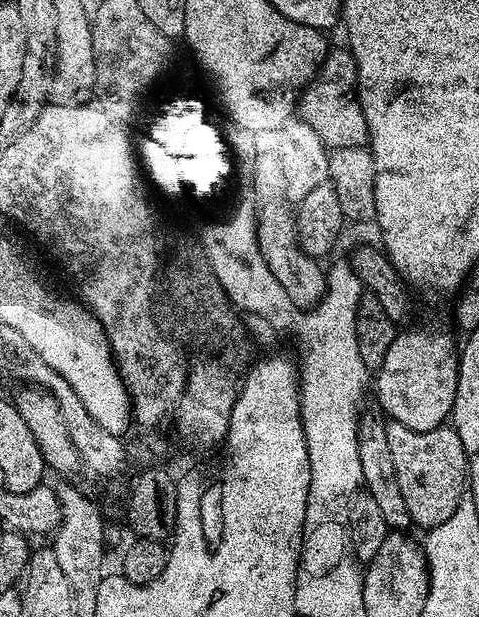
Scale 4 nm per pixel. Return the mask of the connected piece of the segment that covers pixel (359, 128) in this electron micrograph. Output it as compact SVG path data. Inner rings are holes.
M331 48L327 52L326 61L318 69L318 74L301 90L296 101L297 116L304 123L308 123L308 127L312 127L316 135L320 135L320 139L330 151L344 147L360 147L370 140L368 123L358 102L356 59L349 48L341 48Z

